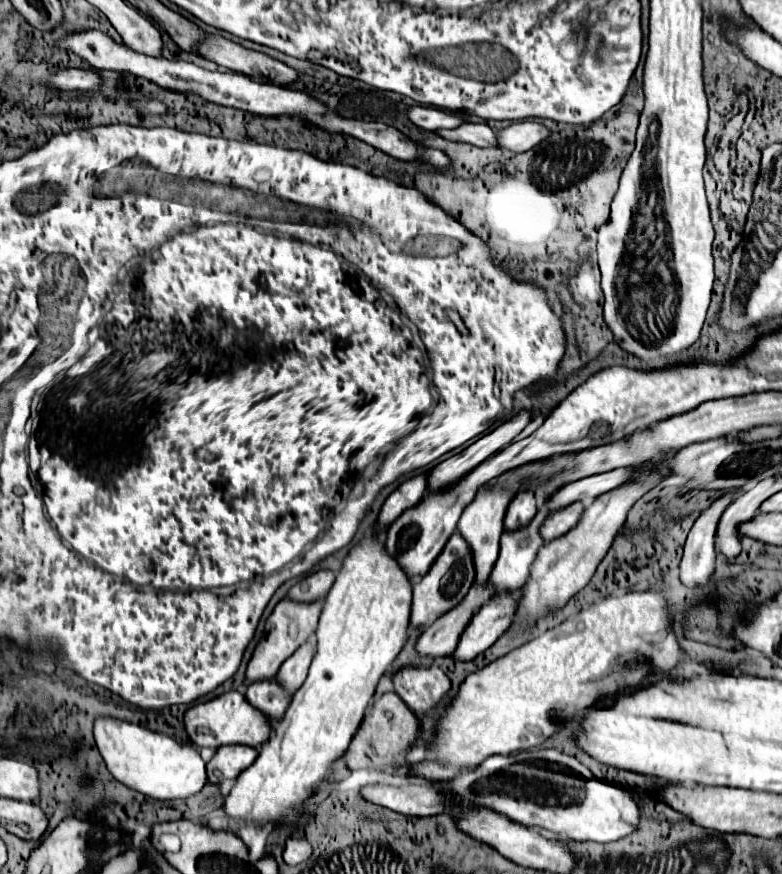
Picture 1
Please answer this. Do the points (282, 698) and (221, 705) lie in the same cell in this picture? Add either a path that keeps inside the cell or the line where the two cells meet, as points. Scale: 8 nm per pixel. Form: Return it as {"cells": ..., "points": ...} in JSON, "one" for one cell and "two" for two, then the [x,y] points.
{"cells":"two","points":[[243,692],[246,700],[256,710],[259,710],[266,716],[272,728]]}

